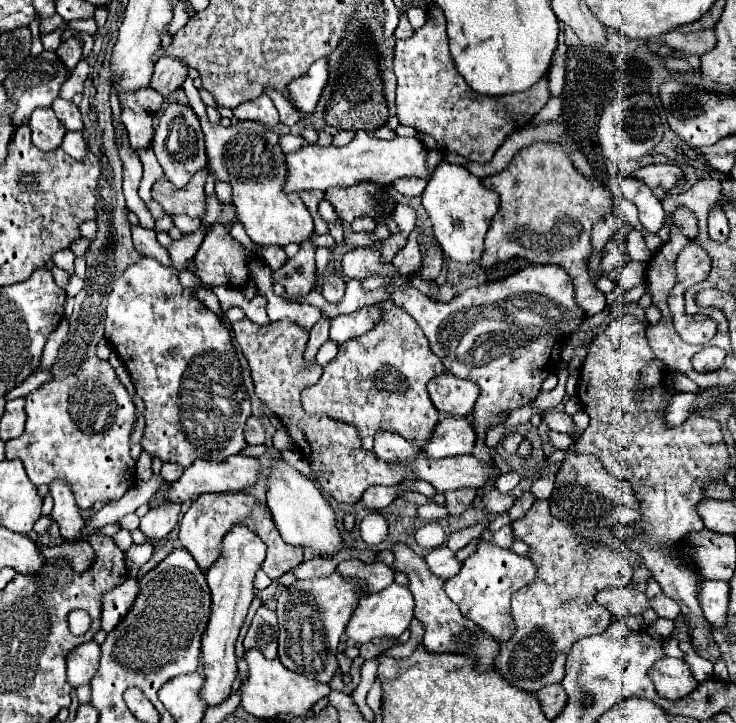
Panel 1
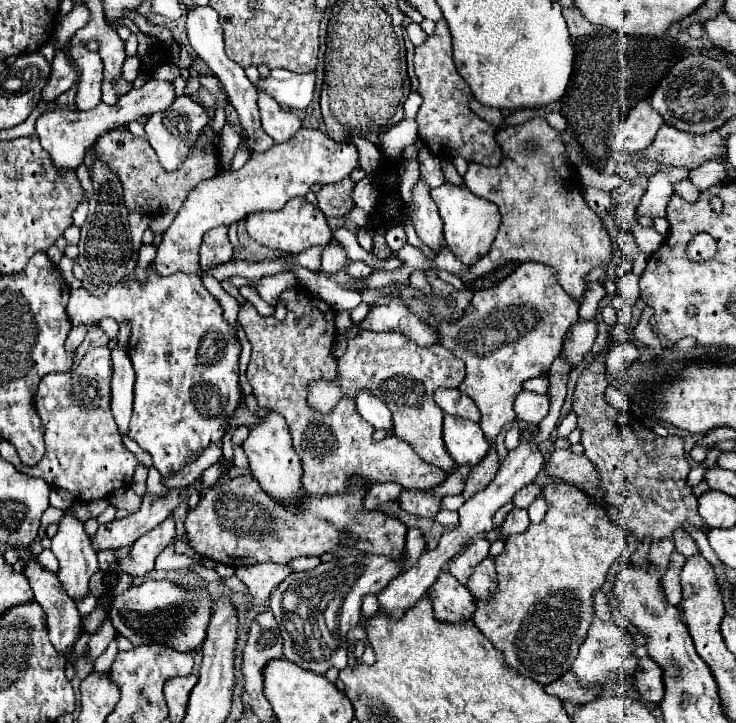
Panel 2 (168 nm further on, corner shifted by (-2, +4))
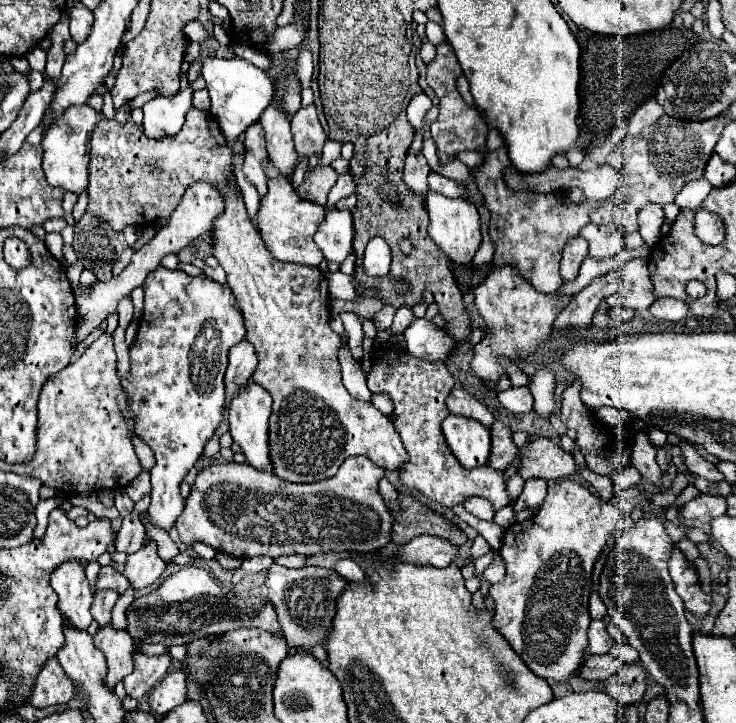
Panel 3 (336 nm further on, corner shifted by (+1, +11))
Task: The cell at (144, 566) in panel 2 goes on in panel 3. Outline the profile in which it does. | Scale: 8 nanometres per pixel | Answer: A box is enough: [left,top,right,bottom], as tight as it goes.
[122,541,166,591]

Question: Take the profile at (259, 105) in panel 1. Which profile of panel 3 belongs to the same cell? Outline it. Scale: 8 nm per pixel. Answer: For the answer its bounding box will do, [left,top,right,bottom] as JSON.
[260,103,296,177]

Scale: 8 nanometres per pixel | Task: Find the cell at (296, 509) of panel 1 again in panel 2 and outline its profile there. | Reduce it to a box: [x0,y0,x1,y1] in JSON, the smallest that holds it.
[243,412,307,510]

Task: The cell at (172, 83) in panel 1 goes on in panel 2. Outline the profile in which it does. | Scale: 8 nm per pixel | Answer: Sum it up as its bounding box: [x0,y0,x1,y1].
[37,80,175,168]

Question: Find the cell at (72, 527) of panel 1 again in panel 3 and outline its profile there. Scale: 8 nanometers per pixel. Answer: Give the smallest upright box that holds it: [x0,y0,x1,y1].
[50,561,92,631]

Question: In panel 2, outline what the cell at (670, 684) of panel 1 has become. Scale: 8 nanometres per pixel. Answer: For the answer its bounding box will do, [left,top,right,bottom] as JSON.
[635,656,665,704]

